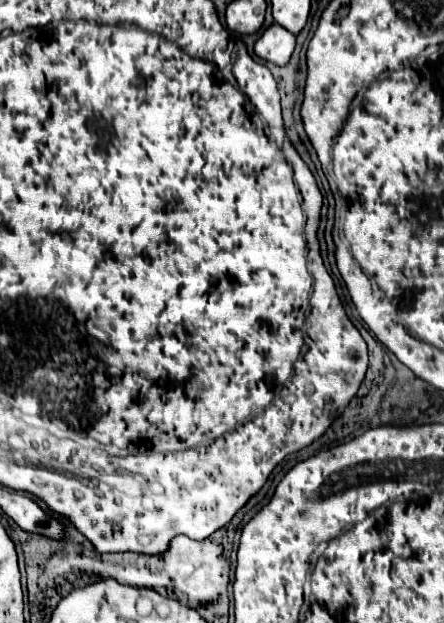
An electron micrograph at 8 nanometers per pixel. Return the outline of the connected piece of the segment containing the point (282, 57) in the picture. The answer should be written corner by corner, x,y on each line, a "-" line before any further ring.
273,24
255,42
255,56
275,66
285,66
295,50
295,36
285,28

